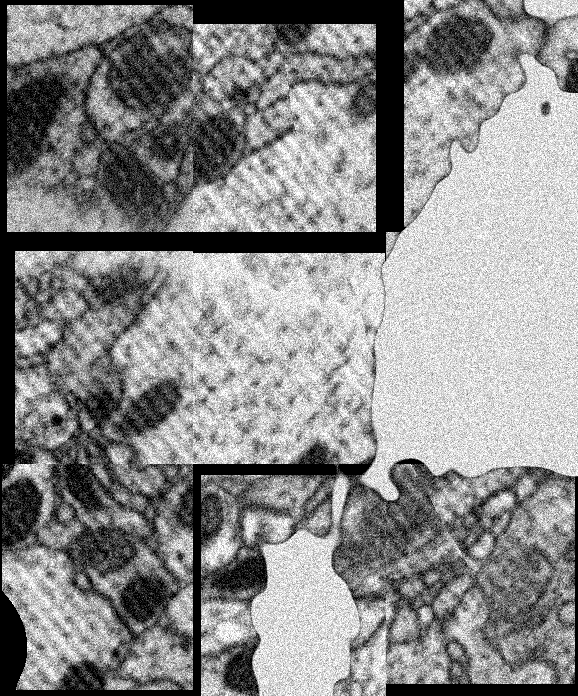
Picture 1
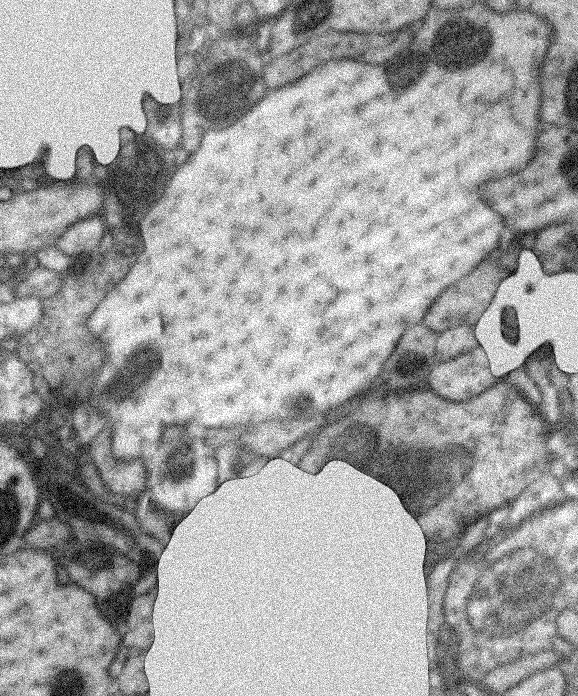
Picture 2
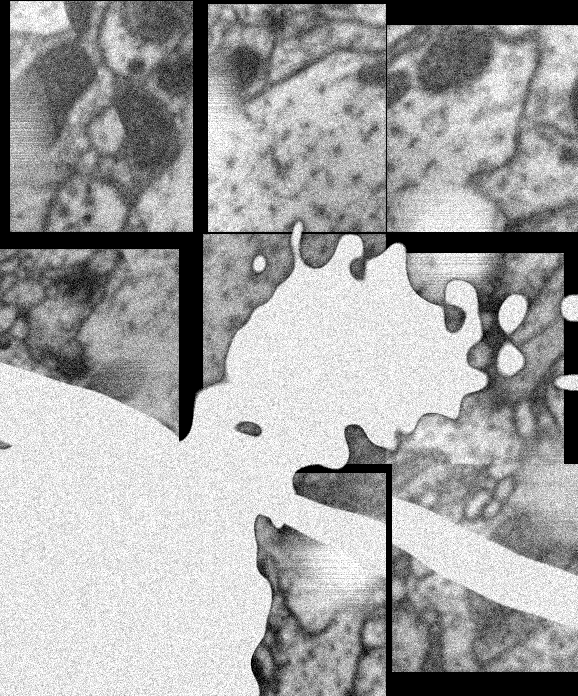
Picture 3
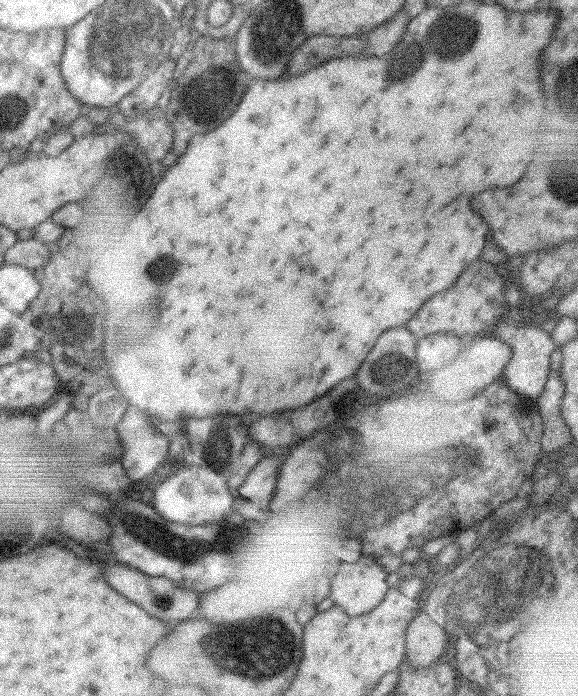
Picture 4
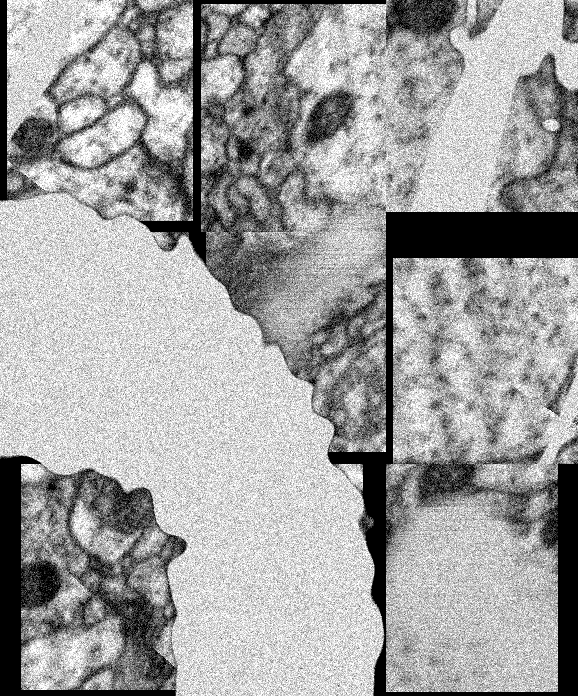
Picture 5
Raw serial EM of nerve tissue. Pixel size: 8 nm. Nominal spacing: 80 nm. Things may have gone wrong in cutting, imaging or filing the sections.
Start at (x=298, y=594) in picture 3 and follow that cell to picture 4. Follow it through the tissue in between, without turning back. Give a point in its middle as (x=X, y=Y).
(x=359, y=587)

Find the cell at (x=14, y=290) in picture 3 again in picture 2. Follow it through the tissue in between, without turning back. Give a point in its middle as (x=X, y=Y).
(x=42, y=283)

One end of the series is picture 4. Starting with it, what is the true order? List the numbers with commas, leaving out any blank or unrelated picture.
4, 5, 2, 1, 3

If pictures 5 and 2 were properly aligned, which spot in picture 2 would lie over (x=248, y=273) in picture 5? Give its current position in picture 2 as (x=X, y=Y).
(x=387, y=477)

